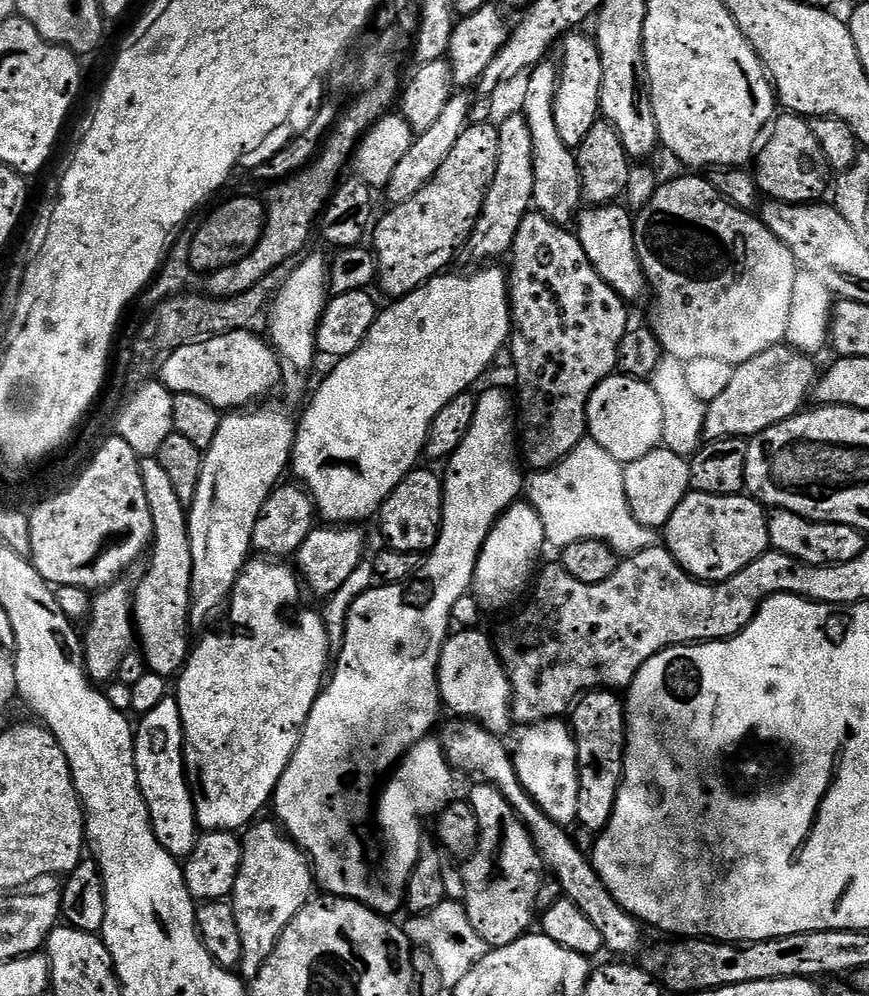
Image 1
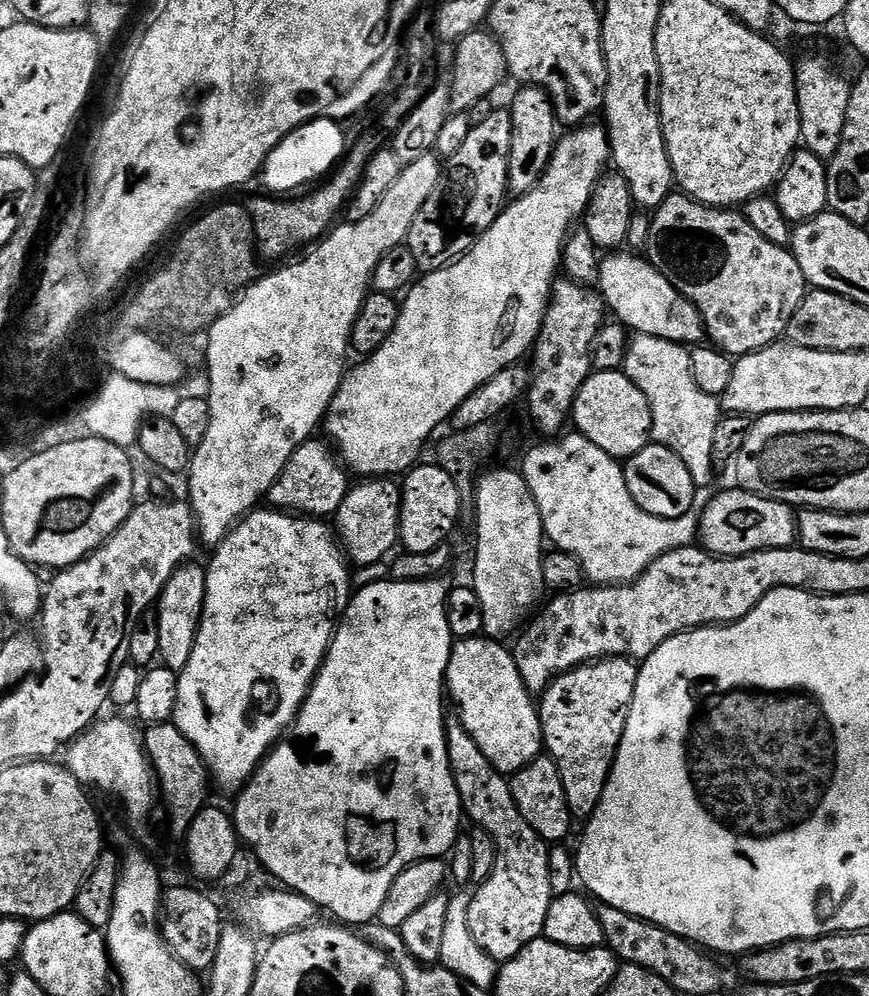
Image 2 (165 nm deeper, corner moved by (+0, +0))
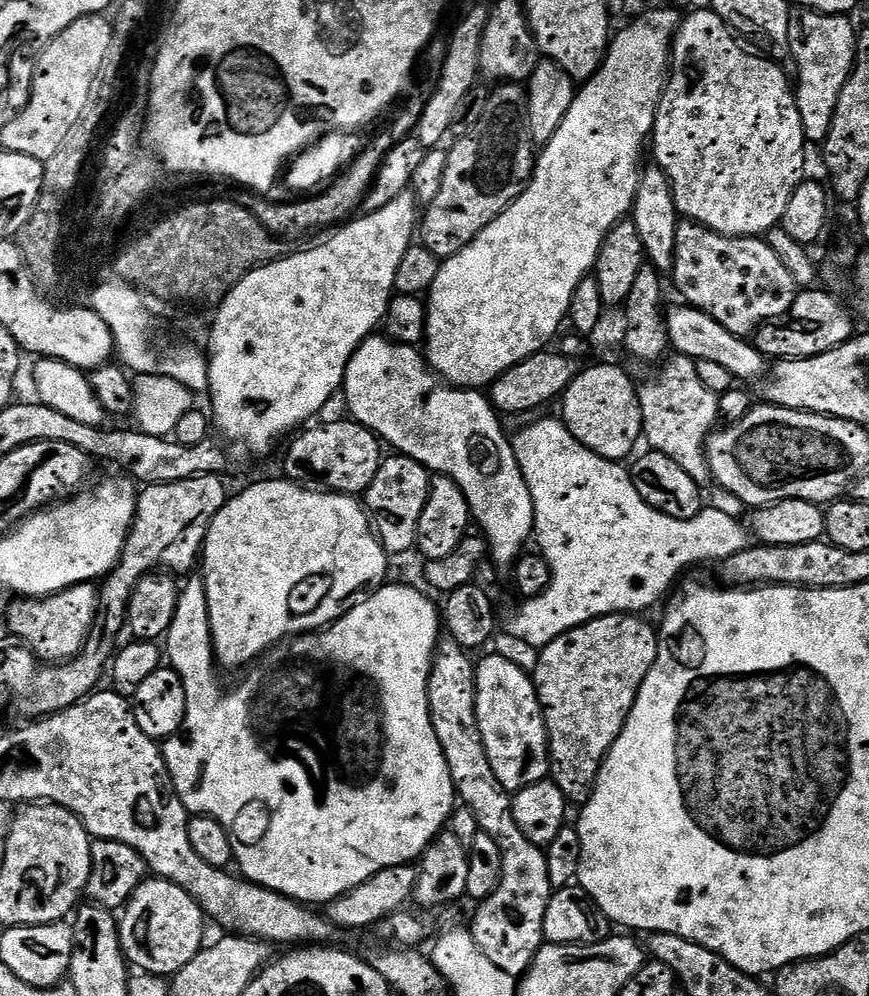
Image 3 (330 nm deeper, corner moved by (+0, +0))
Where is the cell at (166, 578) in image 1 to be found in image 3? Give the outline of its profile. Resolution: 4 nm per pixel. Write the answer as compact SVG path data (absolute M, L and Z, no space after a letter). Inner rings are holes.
M196 578L181 587L178 610L174 610L174 622L170 622L170 630L166 637L166 660L182 678L182 686L186 690L186 718L183 728L176 735L163 741L164 761L178 798L189 813L214 818L228 831L232 854L235 863L240 863L239 875L243 879L260 884L271 892L279 892L281 896L289 896L291 900L298 900L301 904L324 906L329 900L337 900L390 866L419 861L429 844L449 823L457 807L458 797L456 788L452 785L444 751L434 734L428 705L428 679L432 673L432 659L436 657L436 646L442 639L442 616L437 605L436 608L432 605L431 595L423 596L418 589L411 588L409 584L385 583L384 587L368 596L366 602L354 606L345 616L338 618L327 628L289 639L286 648L292 652L304 652L304 661L301 662L300 668L294 669L285 680L285 649L277 646L255 661L247 669L248 677L238 681L229 692L224 692L219 678L216 677L218 664L212 651L212 631L208 625L204 581Z

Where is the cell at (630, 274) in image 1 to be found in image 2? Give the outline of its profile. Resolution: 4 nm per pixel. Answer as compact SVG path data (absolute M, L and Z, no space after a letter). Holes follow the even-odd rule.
M616 250L600 261L598 291L617 321L629 333L654 334L685 346L696 346L705 339L704 320L698 310L676 287L643 255L627 250Z

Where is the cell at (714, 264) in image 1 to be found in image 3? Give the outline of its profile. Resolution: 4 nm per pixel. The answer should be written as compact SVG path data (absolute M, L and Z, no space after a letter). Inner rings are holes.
M682 222L678 226L676 257L670 279L676 283L677 290L688 299L685 301L691 307L702 310L710 318L714 318L714 322L726 326L730 334L745 338L751 337L767 320L778 320L787 316L798 295L794 278L790 278L790 270L786 270L786 266L782 266L782 261L778 259L778 254L770 250L767 239L724 236L695 222Z

